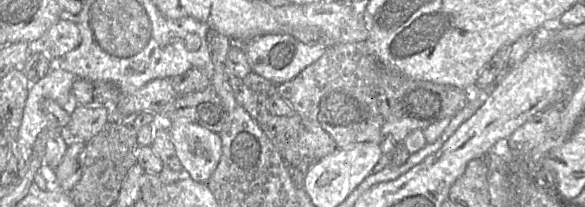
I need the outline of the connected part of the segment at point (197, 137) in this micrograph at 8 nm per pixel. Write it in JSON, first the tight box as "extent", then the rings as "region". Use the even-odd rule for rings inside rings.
{"extent":[166,121,222,183],"region":[[[188,121],[166,125],[183,170],[194,181],[207,183],[222,154],[219,133]]]}

